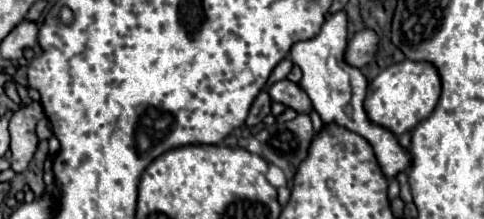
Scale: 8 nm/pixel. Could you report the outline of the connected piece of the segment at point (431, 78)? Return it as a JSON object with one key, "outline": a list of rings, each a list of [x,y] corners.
{"outline":[[[403,59],[401,63],[389,65],[381,71],[369,85],[365,97],[365,111],[369,119],[395,135],[411,131],[419,121],[431,115],[441,95],[441,77],[437,67],[427,61],[411,61]]]}

